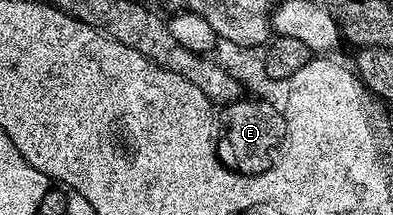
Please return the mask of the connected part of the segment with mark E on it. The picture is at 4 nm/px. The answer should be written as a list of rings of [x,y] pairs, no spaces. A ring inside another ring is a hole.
[[[243,97],[237,99],[235,103],[225,104],[217,112],[216,123],[221,128],[216,139],[218,160],[231,171],[239,171],[242,175],[258,175],[269,169],[279,150],[280,141],[285,140],[286,137],[285,114],[262,99]],[[274,150],[276,150],[275,155]]]

